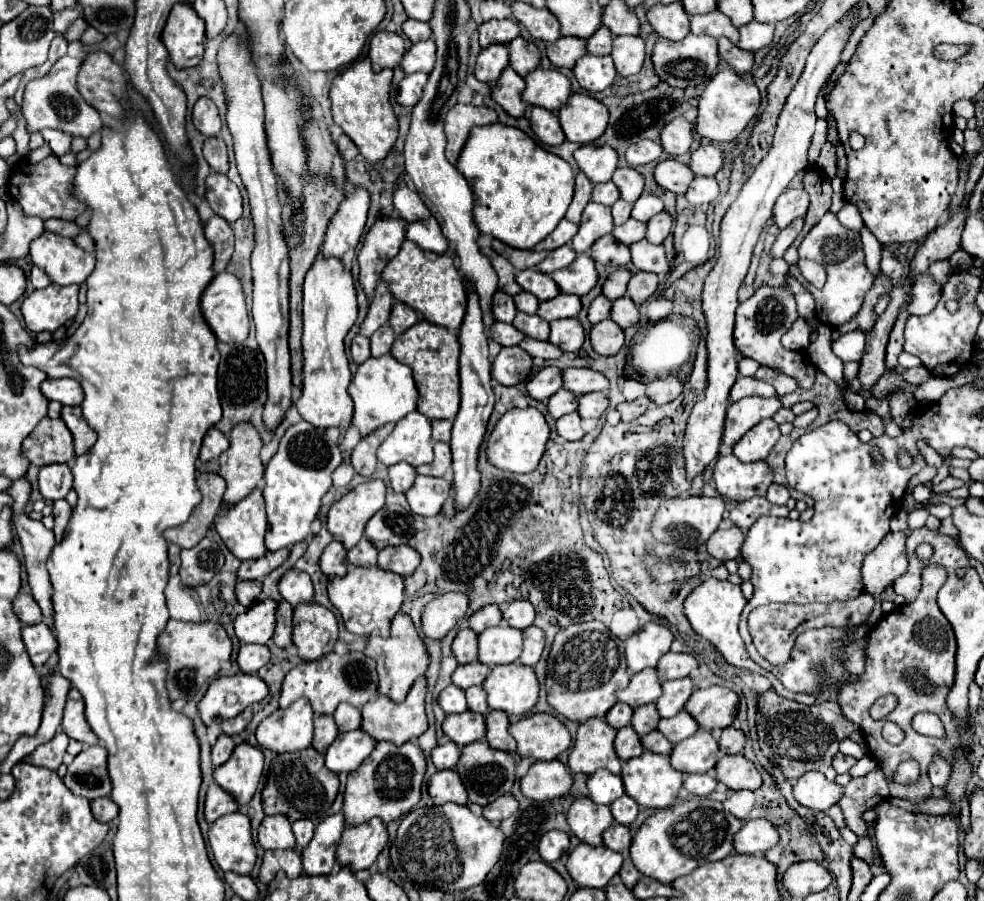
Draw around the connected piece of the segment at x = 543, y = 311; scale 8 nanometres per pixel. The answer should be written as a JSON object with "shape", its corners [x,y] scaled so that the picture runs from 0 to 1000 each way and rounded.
{"shape":[[[569,326],[561,333],[549,335],[547,351],[561,357],[561,355],[569,355],[569,353],[583,353],[583,351],[587,351],[589,344],[591,344],[591,335],[587,329]]]}

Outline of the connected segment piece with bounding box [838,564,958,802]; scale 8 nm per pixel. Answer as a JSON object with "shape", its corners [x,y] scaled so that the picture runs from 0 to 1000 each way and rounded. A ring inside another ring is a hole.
{"shape":[[[943,626],[937,635],[937,655],[935,661],[927,670],[911,673],[907,681],[896,684],[888,699],[884,699],[884,710],[882,710],[882,730],[880,730],[880,746],[874,752],[862,755],[852,770],[852,781],[862,799],[872,804],[876,808],[876,815],[882,826],[884,839],[892,846],[896,852],[902,870],[904,870],[904,883],[921,886],[925,890],[937,890],[941,883],[947,881],[947,870],[941,861],[943,848],[947,846],[947,839],[951,835],[959,837],[965,841],[967,830],[974,826],[974,812],[967,799],[967,792],[961,786],[961,770],[970,759],[970,726],[972,726],[972,713],[970,713],[970,701],[965,697],[965,690],[957,684],[953,670],[951,670],[951,659],[955,650],[959,648],[959,630],[955,626]],[[898,770],[911,770],[913,772],[913,784],[907,788],[907,792],[898,795],[896,799],[886,799],[884,795],[884,784]],[[933,790],[949,790],[959,804],[959,819],[947,819],[933,815],[927,810],[925,801],[927,795]],[[900,799],[911,801],[921,819],[917,826],[907,828],[900,826],[896,819],[896,806]],[[921,844],[931,844],[935,846],[935,866],[929,870],[913,870],[909,868],[909,857],[913,848]]]}

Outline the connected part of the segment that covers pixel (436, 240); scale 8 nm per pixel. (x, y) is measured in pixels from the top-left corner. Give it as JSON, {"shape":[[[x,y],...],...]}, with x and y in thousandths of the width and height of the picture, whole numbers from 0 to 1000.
{"shape":[[[441,242],[425,244],[423,249],[417,249],[413,264],[419,266],[421,271],[425,271],[429,277],[441,280],[441,282],[453,282],[457,275]]]}

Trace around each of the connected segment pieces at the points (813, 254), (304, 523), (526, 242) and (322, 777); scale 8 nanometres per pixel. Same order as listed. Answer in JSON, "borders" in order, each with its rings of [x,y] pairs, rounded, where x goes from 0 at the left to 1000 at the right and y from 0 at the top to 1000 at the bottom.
{"borders":[[[[839,235],[837,242],[823,255],[823,260],[813,271],[811,284],[835,293],[839,297],[839,302],[841,302],[841,311],[839,311],[837,320],[831,322],[821,311],[817,311],[817,306],[813,304],[811,293],[805,293],[805,306],[809,311],[813,311],[825,324],[825,329],[829,333],[827,353],[831,357],[835,357],[835,360],[846,362],[846,364],[866,355],[872,349],[872,344],[876,342],[878,326],[884,322],[884,317],[888,313],[888,304],[882,300],[882,295],[878,291],[878,275],[876,275],[874,260],[858,253],[854,249],[854,244],[850,242],[850,238]]],[[[303,468],[291,477],[285,488],[283,502],[270,517],[270,573],[272,573],[272,590],[270,606],[272,610],[295,608],[307,599],[317,597],[317,579],[325,566],[325,555],[337,539],[337,524],[348,513],[348,502],[343,493],[335,491],[327,475],[321,475],[313,468]]],[[[506,135],[498,140],[482,140],[472,162],[472,169],[467,169],[467,178],[463,186],[478,202],[478,209],[484,218],[482,244],[486,255],[490,260],[502,262],[504,266],[520,275],[530,275],[530,277],[543,275],[567,251],[567,246],[573,242],[581,224],[583,191],[579,182],[573,180],[569,173],[555,169],[539,151],[535,151],[530,144],[520,140],[512,140]]],[[[315,828],[303,835],[283,837],[276,844],[272,866],[266,879],[266,892],[270,903],[289,903],[295,912],[313,908],[323,915],[327,908],[331,908],[331,901],[335,899],[343,877],[346,877],[343,861],[329,850],[329,839]]]]}

